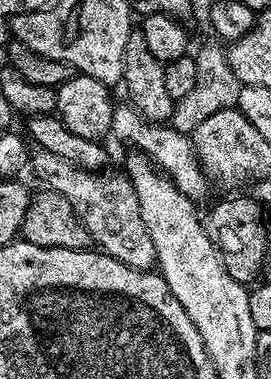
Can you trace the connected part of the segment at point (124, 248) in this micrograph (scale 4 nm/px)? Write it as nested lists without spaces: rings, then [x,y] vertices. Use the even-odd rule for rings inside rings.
[[[38,148],[30,151],[29,170],[44,182],[42,185],[46,189],[65,196],[65,200],[73,204],[92,243],[102,253],[121,260],[121,264],[134,270],[150,271],[156,265],[153,240],[149,240],[149,232],[145,232],[145,220],[141,220],[141,204],[137,204],[137,192],[133,190],[133,184],[127,179],[126,173],[107,174],[83,170],[69,164],[69,160],[61,160],[61,156],[53,152]]]

